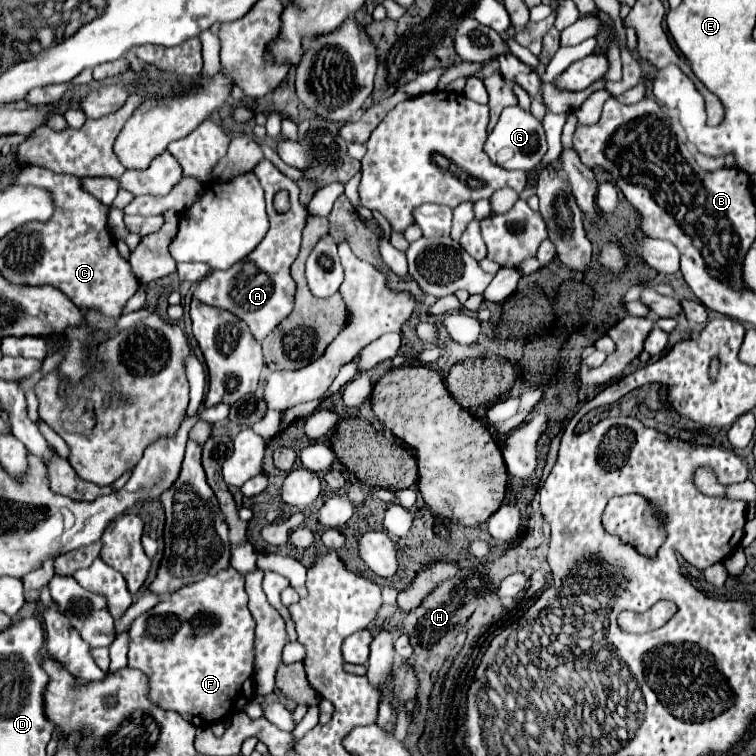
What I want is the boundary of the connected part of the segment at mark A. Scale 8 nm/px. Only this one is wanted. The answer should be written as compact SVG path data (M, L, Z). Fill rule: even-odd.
M260 160L256 164L256 170L252 170L264 192L266 192L266 208L270 218L270 230L264 236L264 240L248 254L246 260L236 262L230 270L212 270L204 280L198 282L196 298L204 304L218 306L224 310L234 312L238 318L246 320L250 326L250 332L258 342L262 342L290 312L294 306L294 294L296 294L296 282L290 276L290 266L296 260L300 252L300 238L306 224L306 206L300 202L300 190L298 184L290 178L286 178L270 160ZM278 190L290 192L290 210L286 214L278 214L272 208L274 194Z

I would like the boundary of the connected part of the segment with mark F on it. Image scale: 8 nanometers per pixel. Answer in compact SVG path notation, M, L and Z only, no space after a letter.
M228 568L228 570L218 572L216 576L208 576L196 584L188 584L188 586L172 592L170 598L164 598L152 610L140 614L132 622L132 626L128 630L128 666L138 668L144 674L148 674L148 698L150 698L150 702L156 702L156 706L160 706L162 710L178 712L182 718L186 718L196 728L212 726L212 724L206 724L208 722L208 718L204 716L206 710L210 710L212 714L216 714L216 710L218 710L218 718L214 718L214 720L220 722L222 718L228 718L232 712L236 714L236 712L240 712L240 708L244 710L244 706L248 702L252 702L252 698L254 698L254 628L256 628L256 622L254 622L246 602L248 602L248 596L244 592L244 578L234 568Z

